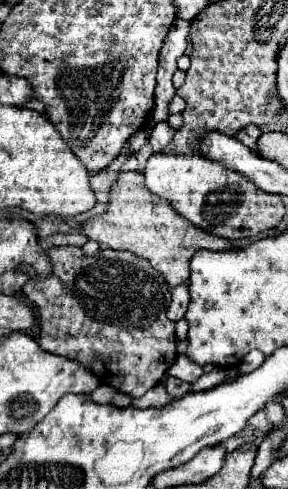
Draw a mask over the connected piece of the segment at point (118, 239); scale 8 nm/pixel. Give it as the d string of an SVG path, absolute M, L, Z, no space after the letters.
M120 172L118 180L114 182L110 190L110 202L106 206L106 212L90 218L82 226L76 228L76 232L88 236L90 240L104 244L112 250L128 250L136 254L138 258L144 258L152 262L152 268L158 270L170 286L178 286L182 282L188 282L188 260L192 254L200 248L206 250L228 250L232 248L230 240L218 238L214 234L208 234L190 220L182 218L178 212L172 210L170 204L162 202L158 196L150 194L144 186L142 172Z

